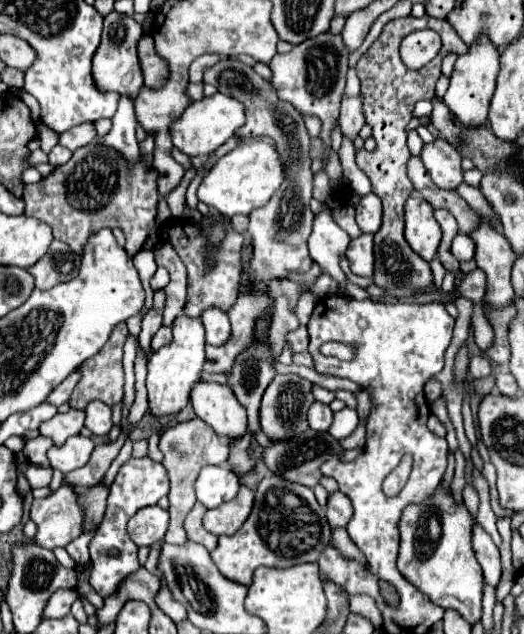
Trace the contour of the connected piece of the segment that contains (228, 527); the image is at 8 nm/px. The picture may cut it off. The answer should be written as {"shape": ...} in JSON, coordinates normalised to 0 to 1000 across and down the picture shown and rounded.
{"shape":[[[462,765],[447,790],[424,793],[420,800],[393,806],[385,819],[389,834],[401,838],[405,844],[447,844],[477,812],[481,793],[485,793],[485,774]]]}

